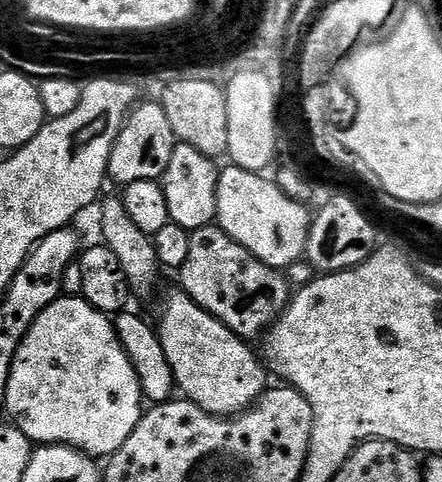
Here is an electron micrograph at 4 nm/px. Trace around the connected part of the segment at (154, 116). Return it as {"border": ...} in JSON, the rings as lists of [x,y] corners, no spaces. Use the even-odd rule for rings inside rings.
{"border":[[[159,102],[144,103],[133,107],[124,122],[124,128],[118,133],[114,149],[110,153],[108,162],[108,179],[111,182],[127,185],[134,181],[160,181],[166,173],[166,165],[170,165],[170,157],[174,157],[174,149],[177,145],[177,137],[174,129],[170,129],[170,120],[166,118],[166,109]]]}

